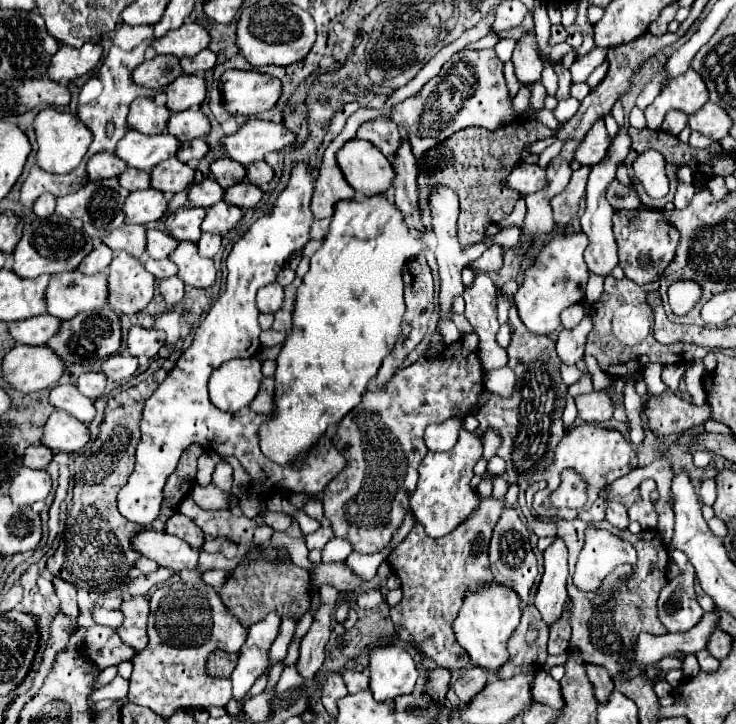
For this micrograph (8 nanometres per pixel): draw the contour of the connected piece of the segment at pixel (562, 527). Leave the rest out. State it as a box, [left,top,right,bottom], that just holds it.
[556,519,590,571]

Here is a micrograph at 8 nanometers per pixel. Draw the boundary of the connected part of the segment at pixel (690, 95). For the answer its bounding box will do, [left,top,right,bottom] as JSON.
[644,69,708,131]

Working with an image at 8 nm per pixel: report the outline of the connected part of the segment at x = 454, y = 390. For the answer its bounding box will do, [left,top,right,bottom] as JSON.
[324,333,482,553]

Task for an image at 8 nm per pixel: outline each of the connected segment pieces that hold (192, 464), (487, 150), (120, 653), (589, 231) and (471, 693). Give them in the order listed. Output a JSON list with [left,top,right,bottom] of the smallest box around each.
[[152,445,204,531],[418,121,554,245],[82,625,136,671],[580,127,630,277],[452,667,488,703]]

